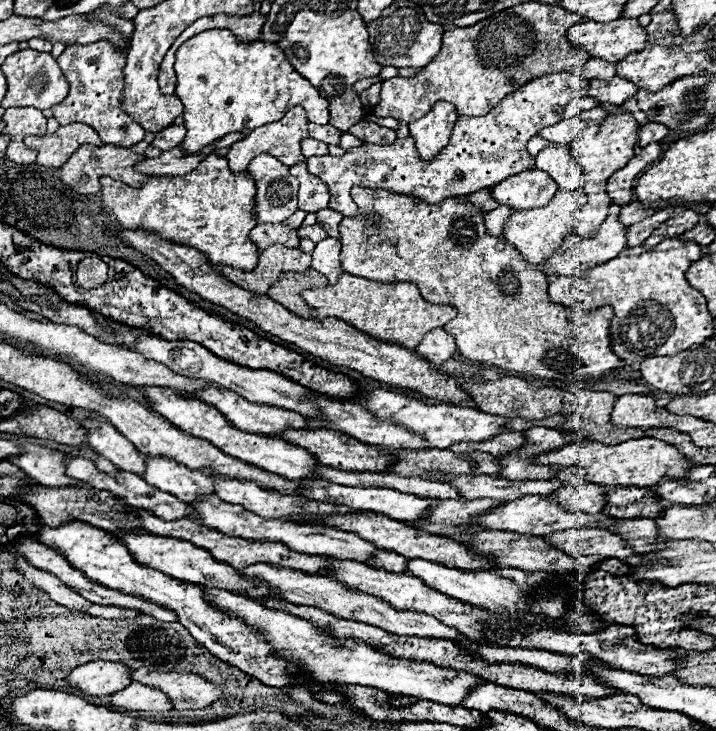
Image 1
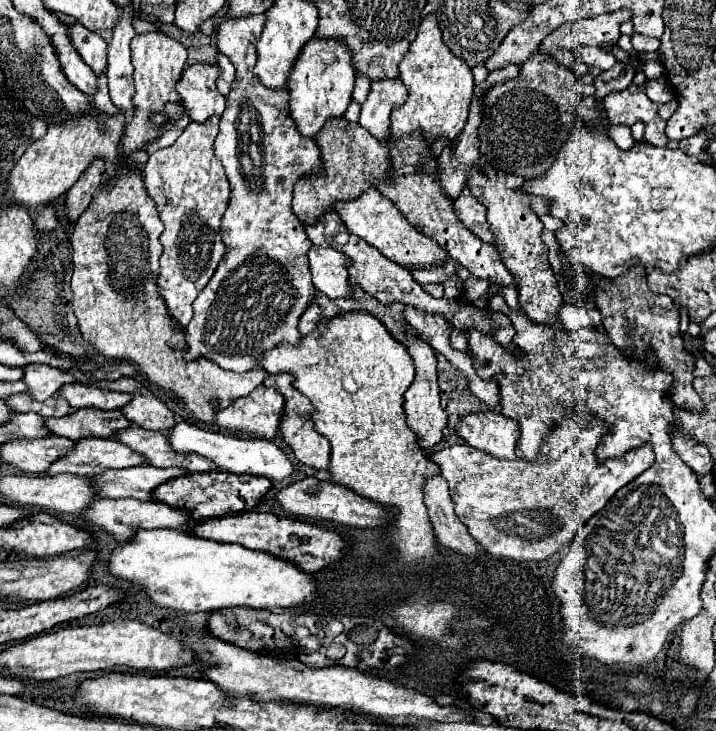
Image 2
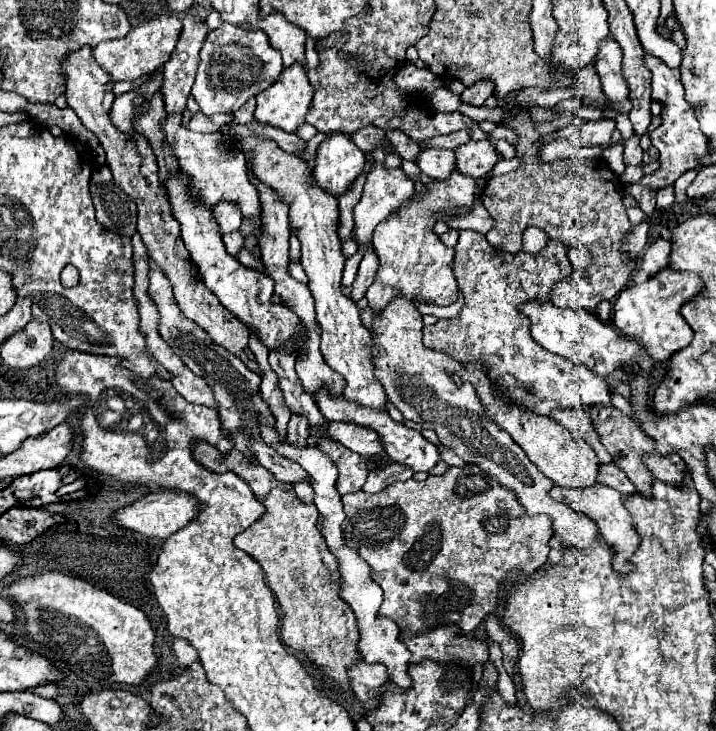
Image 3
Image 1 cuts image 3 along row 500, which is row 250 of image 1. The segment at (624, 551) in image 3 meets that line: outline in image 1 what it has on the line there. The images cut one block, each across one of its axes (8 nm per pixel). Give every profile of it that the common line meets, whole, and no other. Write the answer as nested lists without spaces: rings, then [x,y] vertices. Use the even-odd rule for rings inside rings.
[[[612,204],[608,208],[608,216],[602,228],[592,238],[580,238],[580,242],[572,248],[566,248],[554,254],[542,272],[550,276],[556,272],[558,276],[578,276],[586,268],[594,268],[618,256],[626,248],[626,226],[618,224],[620,206]]]

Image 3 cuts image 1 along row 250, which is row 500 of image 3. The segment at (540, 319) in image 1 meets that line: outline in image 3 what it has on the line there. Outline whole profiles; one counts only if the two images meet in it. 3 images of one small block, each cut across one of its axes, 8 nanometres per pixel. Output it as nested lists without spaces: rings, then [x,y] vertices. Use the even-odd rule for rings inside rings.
[[[476,464],[448,468],[444,474],[430,476],[422,482],[412,478],[392,482],[376,494],[362,490],[346,494],[342,496],[342,504],[346,512],[342,524],[346,544],[372,568],[372,578],[384,590],[380,614],[412,634],[440,624],[456,624],[462,634],[472,632],[496,608],[504,582],[512,574],[532,574],[546,564],[548,542],[554,534],[546,514],[528,516],[512,490],[500,486],[496,478],[490,478]]]

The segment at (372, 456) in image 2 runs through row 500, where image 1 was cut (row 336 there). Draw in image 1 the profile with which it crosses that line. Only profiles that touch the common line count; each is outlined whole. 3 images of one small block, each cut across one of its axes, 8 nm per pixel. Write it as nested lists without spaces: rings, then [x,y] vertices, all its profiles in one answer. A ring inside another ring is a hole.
[[[342,274],[338,284],[328,284],[324,288],[312,288],[300,294],[306,304],[316,312],[318,320],[324,318],[338,318],[354,328],[362,330],[384,342],[398,342],[404,348],[414,350],[426,332],[434,328],[442,328],[456,316],[454,306],[446,304],[432,304],[422,298],[416,284],[412,282],[374,282],[366,278],[358,278],[352,274]]]

